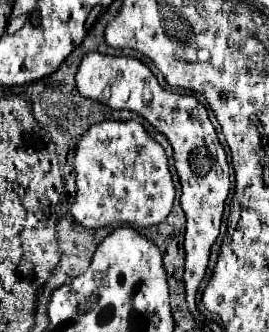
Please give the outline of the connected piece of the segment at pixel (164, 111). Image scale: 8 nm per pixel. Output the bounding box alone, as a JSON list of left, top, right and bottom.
[75,53,229,313]

